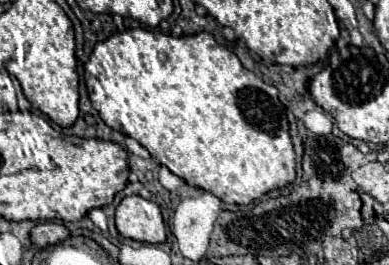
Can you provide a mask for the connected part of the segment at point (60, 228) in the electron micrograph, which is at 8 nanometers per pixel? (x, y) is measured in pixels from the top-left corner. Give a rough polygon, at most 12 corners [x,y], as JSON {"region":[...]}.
{"region":[[53,221],[39,223],[31,231],[37,247],[65,241],[69,229]]}

